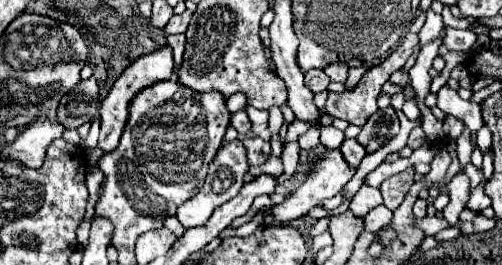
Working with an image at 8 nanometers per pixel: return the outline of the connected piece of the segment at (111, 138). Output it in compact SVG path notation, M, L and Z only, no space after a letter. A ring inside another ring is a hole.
M169 45L161 47L161 51L151 51L149 55L141 55L141 59L135 59L113 83L111 91L107 93L107 97L101 101L99 105L99 121L101 121L101 135L99 135L99 149L103 149L105 153L113 151L119 145L119 137L121 131L125 127L127 121L127 105L133 99L135 93L139 93L141 89L157 83L157 81L165 81L169 79L173 73L173 51L169 51Z

